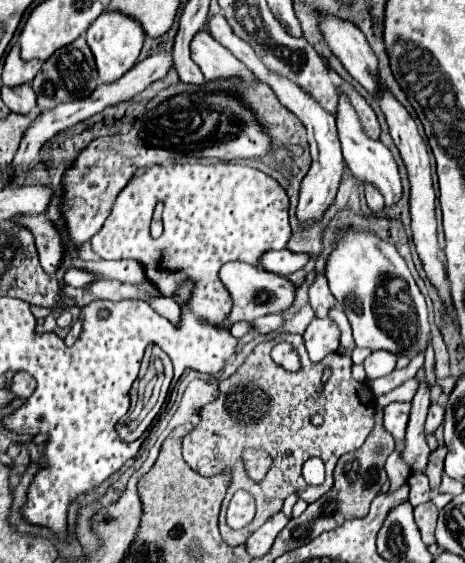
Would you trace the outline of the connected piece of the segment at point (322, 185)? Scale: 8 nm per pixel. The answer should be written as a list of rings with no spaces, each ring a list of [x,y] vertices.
[[[213,16],[209,20],[209,34],[221,42],[227,50],[231,50],[231,54],[241,60],[261,82],[265,82],[273,94],[277,96],[277,100],[287,108],[291,110],[305,126],[307,130],[307,140],[309,140],[309,146],[311,146],[311,156],[313,156],[313,164],[311,164],[311,170],[307,172],[307,176],[303,178],[303,184],[301,184],[301,196],[299,196],[299,204],[297,204],[297,210],[295,210],[295,216],[299,220],[299,224],[315,224],[319,220],[323,220],[327,208],[333,204],[335,200],[335,194],[337,194],[337,188],[339,188],[339,180],[341,180],[341,174],[343,174],[343,156],[341,156],[341,144],[337,140],[337,128],[333,124],[333,116],[329,112],[325,112],[317,100],[313,100],[313,96],[309,92],[305,92],[301,86],[297,86],[295,82],[291,82],[289,78],[269,70],[261,60],[259,56],[255,54],[255,50],[251,48],[249,42],[241,40],[233,30],[231,26],[227,24],[227,20],[223,16]]]

